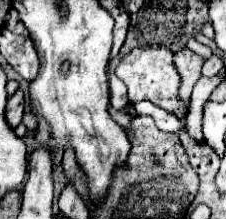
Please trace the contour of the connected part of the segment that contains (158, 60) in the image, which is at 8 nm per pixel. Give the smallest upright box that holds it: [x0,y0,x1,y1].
[116,47,186,119]

